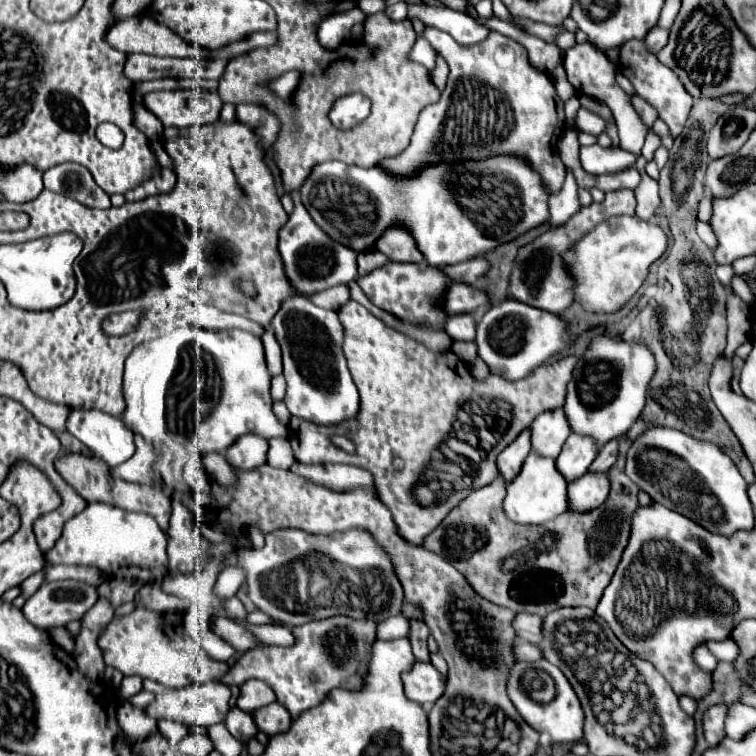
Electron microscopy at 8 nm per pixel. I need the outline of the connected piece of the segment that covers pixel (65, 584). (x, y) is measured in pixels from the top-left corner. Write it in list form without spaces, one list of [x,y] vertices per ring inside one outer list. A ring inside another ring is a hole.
[[[62,580],[62,582],[44,582],[40,588],[27,599],[22,608],[26,619],[44,630],[52,626],[66,626],[72,620],[80,620],[98,600],[96,586],[88,586],[78,580]]]

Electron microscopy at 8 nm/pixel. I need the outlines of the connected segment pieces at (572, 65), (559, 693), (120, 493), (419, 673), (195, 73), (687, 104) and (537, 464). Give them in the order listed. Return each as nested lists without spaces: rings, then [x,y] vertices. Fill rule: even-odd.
[[[576,44],[568,50],[568,54],[564,54],[563,66],[565,68],[568,80],[579,94],[585,94],[601,100],[612,110],[612,116],[616,120],[616,128],[618,128],[618,136],[620,136],[620,148],[640,154],[648,126],[640,120],[638,112],[634,110],[630,96],[618,86],[616,82],[616,70],[618,64],[612,62],[602,50],[596,50],[590,44]]]
[[[538,660],[538,662],[518,662],[510,674],[510,680],[508,680],[508,696],[512,700],[512,704],[518,708],[520,716],[536,730],[536,732],[544,732],[552,738],[554,744],[574,744],[582,738],[582,728],[584,728],[584,710],[580,706],[580,700],[576,696],[576,692],[572,690],[568,678],[564,676],[564,672],[550,664],[548,660]],[[538,672],[546,672],[552,680],[554,680],[554,690],[556,690],[556,698],[548,704],[542,704],[542,702],[536,702],[532,696],[530,696],[530,690],[528,690],[528,676],[538,676]]]
[[[66,452],[60,458],[56,458],[56,470],[58,474],[64,478],[64,482],[68,486],[72,486],[86,502],[104,502],[110,506],[118,506],[122,510],[130,510],[130,512],[144,512],[148,516],[152,516],[158,526],[166,532],[168,530],[168,522],[170,522],[170,512],[172,512],[172,504],[170,498],[154,486],[146,486],[146,484],[136,484],[136,482],[126,482],[120,478],[112,476],[112,468],[94,456],[84,456],[84,454],[74,454],[74,452]]]
[[[418,662],[402,676],[404,692],[410,700],[420,704],[434,704],[444,694],[444,678],[430,662]]]
[[[128,54],[126,76],[134,82],[158,80],[158,78],[210,78],[222,76],[222,60],[200,62],[192,58],[158,58],[148,54]]]
[[[644,40],[626,42],[620,48],[620,72],[632,82],[638,96],[644,98],[648,104],[652,104],[658,110],[660,118],[666,122],[666,126],[670,130],[670,136],[676,138],[682,132],[682,128],[688,120],[688,114],[692,110],[692,96],[684,90],[682,82],[676,78],[676,74],[672,74],[672,70],[668,66],[664,66],[656,58],[656,54],[652,54],[648,50]]]
[[[528,454],[520,474],[508,484],[508,494],[504,498],[504,512],[508,518],[520,524],[544,524],[564,512],[570,510],[568,506],[568,482],[556,468],[552,458],[544,458],[538,454]]]

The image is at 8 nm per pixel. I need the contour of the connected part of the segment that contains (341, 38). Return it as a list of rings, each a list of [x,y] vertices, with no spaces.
[[[354,8],[344,14],[332,14],[324,18],[324,22],[318,28],[318,40],[324,48],[334,50],[340,44],[350,40],[350,28],[358,22],[364,22],[364,14],[360,14],[360,8]]]

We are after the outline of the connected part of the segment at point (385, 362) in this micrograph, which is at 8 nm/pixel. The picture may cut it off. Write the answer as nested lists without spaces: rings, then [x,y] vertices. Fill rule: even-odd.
[[[350,300],[338,310],[338,318],[344,326],[344,356],[348,360],[348,368],[352,380],[360,395],[360,411],[350,422],[342,422],[336,426],[318,426],[306,420],[298,422],[298,428],[292,428],[290,422],[290,444],[294,450],[294,458],[304,464],[322,464],[322,462],[342,462],[352,466],[364,466],[374,476],[374,486],[384,504],[390,506],[394,522],[398,524],[400,536],[412,544],[422,544],[428,534],[440,526],[446,514],[458,506],[470,492],[490,484],[498,476],[496,456],[516,440],[516,436],[532,424],[532,420],[546,412],[564,404],[566,384],[570,382],[576,358],[568,356],[560,360],[560,372],[556,366],[540,366],[530,376],[520,382],[504,382],[504,378],[488,376],[484,380],[476,380],[466,362],[462,362],[454,352],[432,352],[410,336],[390,330],[380,318],[370,314],[364,306]],[[476,398],[502,400],[512,406],[512,422],[496,444],[494,452],[488,452],[482,462],[480,472],[472,480],[472,490],[458,490],[452,498],[444,498],[444,502],[436,506],[416,506],[412,498],[412,486],[416,478],[420,478],[420,470],[428,464],[432,450],[436,450],[444,438],[452,432],[452,424],[456,422],[456,412],[460,400]],[[330,434],[350,436],[356,444],[356,454],[346,454],[330,444]]]

